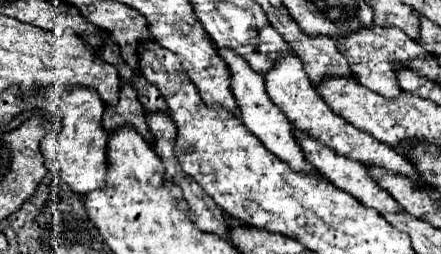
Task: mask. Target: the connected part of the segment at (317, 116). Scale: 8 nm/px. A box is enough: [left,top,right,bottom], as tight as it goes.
[264,54,420,180]

